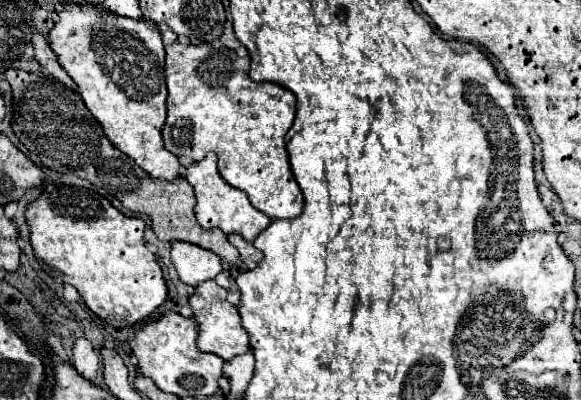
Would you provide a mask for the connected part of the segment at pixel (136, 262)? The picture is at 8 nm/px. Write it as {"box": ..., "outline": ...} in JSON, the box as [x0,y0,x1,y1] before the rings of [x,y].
{"box":[25,185,167,327],"outline":[[[47,185],[41,191],[41,195],[29,203],[25,219],[31,229],[31,245],[35,257],[43,261],[49,269],[63,273],[65,277],[61,279],[73,285],[79,291],[85,305],[109,325],[113,327],[135,325],[145,317],[149,317],[167,299],[167,287],[163,281],[161,267],[155,255],[145,247],[143,239],[145,221],[141,217],[123,215],[103,195],[83,187]]]}

